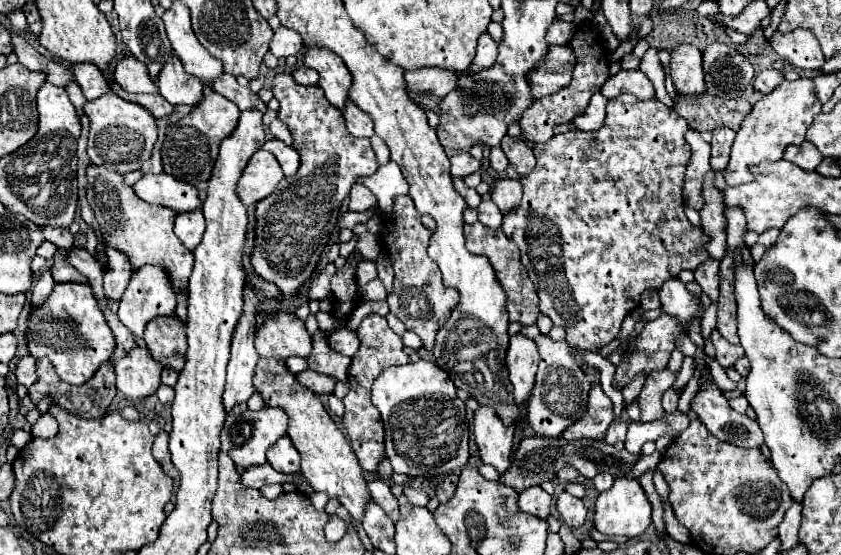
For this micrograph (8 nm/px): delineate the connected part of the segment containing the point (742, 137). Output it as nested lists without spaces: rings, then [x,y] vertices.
[[[799,78],[795,82],[783,80],[771,94],[763,96],[745,116],[741,130],[735,136],[729,164],[723,170],[723,178],[727,180],[727,184],[739,186],[743,182],[751,182],[753,180],[753,174],[749,172],[751,166],[757,166],[765,160],[781,160],[783,150],[789,144],[801,144],[805,140],[805,132],[819,112],[821,102],[815,96],[815,88],[809,78]]]

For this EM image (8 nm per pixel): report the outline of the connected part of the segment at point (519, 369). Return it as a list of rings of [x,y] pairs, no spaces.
[[[521,332],[511,336],[507,350],[507,370],[517,404],[529,398],[529,392],[535,384],[537,362],[539,362],[539,350],[535,348],[535,342]]]

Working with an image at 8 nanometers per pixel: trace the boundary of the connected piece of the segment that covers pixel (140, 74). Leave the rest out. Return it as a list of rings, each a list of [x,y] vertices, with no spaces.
[[[123,58],[115,66],[115,82],[131,94],[157,94],[157,82],[151,82],[147,66],[135,58]]]

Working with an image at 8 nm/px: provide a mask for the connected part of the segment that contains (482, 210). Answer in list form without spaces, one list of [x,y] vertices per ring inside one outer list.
[[[485,200],[479,204],[477,208],[479,212],[479,222],[485,224],[487,228],[501,228],[503,224],[503,214],[499,212],[499,208],[495,208],[493,200]]]

